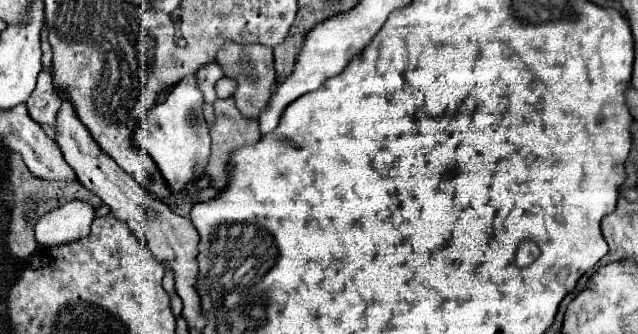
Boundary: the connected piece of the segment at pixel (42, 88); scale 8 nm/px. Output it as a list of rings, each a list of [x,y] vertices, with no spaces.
[[[41,72],[37,78],[37,88],[27,100],[27,110],[35,122],[41,126],[55,128],[55,118],[61,106],[61,98],[57,96],[53,84],[51,84],[51,74]]]

